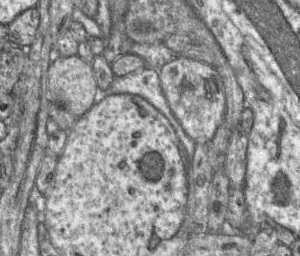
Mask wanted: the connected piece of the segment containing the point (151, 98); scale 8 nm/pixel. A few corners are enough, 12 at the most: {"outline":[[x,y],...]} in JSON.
{"outline":[[151,68],[114,77],[101,95],[132,94],[147,100],[169,123],[179,123]]}

